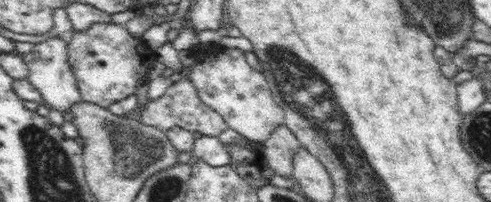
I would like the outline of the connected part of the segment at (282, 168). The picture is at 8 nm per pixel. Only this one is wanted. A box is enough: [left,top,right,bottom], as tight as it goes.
[261,125,301,177]

